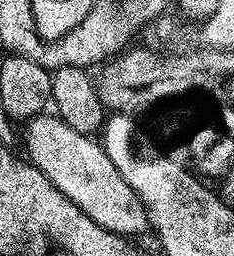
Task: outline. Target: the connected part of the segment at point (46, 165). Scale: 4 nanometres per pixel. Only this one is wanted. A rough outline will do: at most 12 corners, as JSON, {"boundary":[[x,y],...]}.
{"boundary":[[26,120],[26,158],[101,229],[148,234],[98,138]]}

